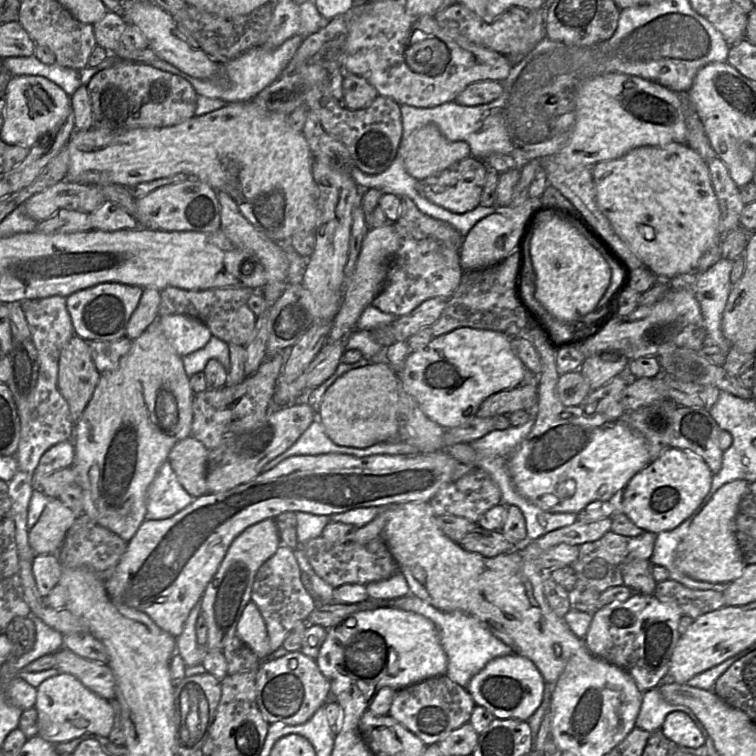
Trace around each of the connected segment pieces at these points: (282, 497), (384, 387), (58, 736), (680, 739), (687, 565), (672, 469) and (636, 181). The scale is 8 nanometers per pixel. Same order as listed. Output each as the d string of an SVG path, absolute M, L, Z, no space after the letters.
M444 449L416 455L370 455L356 457L349 454L327 453L292 456L253 480L220 493L206 493L172 517L162 520L144 520L105 588L110 599L147 614L162 630L178 637L192 608L218 570L233 540L249 526L266 518L275 519L283 512L307 512L332 515L355 508L387 508L411 502L430 502L446 485L459 462Z
M370 362L337 378L322 398L318 418L329 438L339 446L367 448L398 436L397 373L387 362Z
M67 673L48 678L37 688L34 707L38 713L39 736L56 745L84 734L108 737L115 720L112 704L86 688L79 679Z
M682 711L669 713L660 731L673 744L697 749L705 744L705 738L695 722Z
M746 480L725 483L696 515L675 552L674 563L681 573L710 583L731 583L742 576L746 563L735 535L735 517L748 486Z
M667 448L627 483L622 495L622 513L647 532L670 531L686 520L711 488L713 473L698 455Z
M673 142L664 146L642 146L634 148L618 159L600 162L591 168L596 199L601 211L608 218L615 233L630 247L635 255L642 261L643 265L659 279L671 280L677 275L694 271L702 255L721 241L722 235L719 231L720 207L711 182L707 162L686 144Z

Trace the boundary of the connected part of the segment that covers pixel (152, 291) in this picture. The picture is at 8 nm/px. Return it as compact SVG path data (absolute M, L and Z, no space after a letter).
M144 288L137 308L127 324L126 337L137 339L159 317L161 291L155 288Z

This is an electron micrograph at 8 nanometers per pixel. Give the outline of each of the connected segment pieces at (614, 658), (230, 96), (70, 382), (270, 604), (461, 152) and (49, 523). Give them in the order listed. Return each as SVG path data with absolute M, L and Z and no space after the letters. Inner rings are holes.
M633 594L621 603L612 603L592 614L592 622L584 643L593 655L626 671L641 692L658 687L668 679L669 662L680 637L678 625L683 613L674 603L659 600L655 595Z
M297 33L275 48L252 47L234 59L225 62L223 64L222 74L209 79L192 77L161 59L155 59L146 64L158 70L182 75L191 83L198 95L219 98L227 103L244 102L250 101L279 76L295 54L303 39L304 37Z
M74 335L61 351L58 371L58 387L69 405L73 423L81 418L100 376L88 342Z
M281 545L256 573L251 601L257 605L265 621L271 652L281 647L289 631L298 622L304 622L316 607L316 600L301 582L301 573L294 550L286 545Z
M427 124L407 139L404 166L410 176L422 180L469 156L467 142L449 141L435 124Z
M58 498L52 499L29 530L28 541L34 554L57 554L77 518Z

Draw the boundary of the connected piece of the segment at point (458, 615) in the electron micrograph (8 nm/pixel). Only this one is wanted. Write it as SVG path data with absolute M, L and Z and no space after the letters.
M412 594L386 601L386 603L392 607L421 614L435 624L440 643L448 659L446 676L465 689L471 678L479 673L489 661L514 653L510 646L493 635L479 619L462 611L442 611Z

